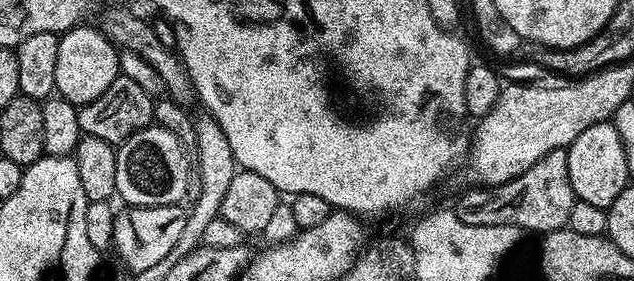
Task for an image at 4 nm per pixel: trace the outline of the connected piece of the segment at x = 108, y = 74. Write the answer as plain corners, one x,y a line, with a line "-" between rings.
88,24
74,26
59,40
57,48
57,80
55,88
58,94
73,105
83,107
99,96
111,84
120,73
119,55
114,42
106,33
94,30

